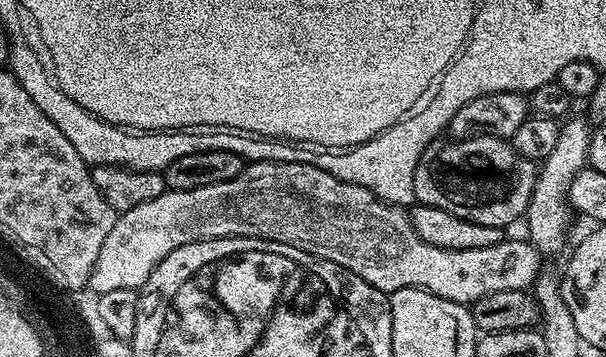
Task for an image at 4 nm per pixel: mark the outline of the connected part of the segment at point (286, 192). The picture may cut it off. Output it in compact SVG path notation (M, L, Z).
M258 160L249 163L244 171L238 174L238 178L230 178L230 182L214 182L214 186L198 186L198 190L165 190L162 194L158 194L158 198L153 198L150 202L142 202L142 206L134 206L134 210L119 213L114 222L114 230L110 230L106 242L102 242L102 250L98 253L98 262L94 262L94 270L90 274L87 287L89 289L93 288L93 293L96 296L106 294L106 290L126 290L127 288L139 290L146 282L146 278L150 278L150 274L156 269L158 262L162 262L162 258L166 258L166 254L170 254L170 250L178 250L178 246L186 246L190 242L217 240L218 238L230 238L231 236L249 236L259 240L282 242L282 246L294 246L294 250L302 250L306 254L317 256L319 260L334 262L341 270L351 272L353 276L370 282L370 286L374 286L380 292L391 294L403 288L421 288L427 292L438 294L450 302L458 302L469 306L478 298L486 298L486 294L498 294L498 290L518 290L522 292L531 289L535 285L537 276L542 271L542 265L540 265L542 254L527 239L511 240L511 238L505 238L499 240L494 246L482 246L478 250L446 250L438 246L430 246L430 242L418 238L409 213L403 207L384 203L374 194L370 194L370 190L366 190L362 186L354 186L350 182L342 182L338 178L334 178L334 174L299 160Z

